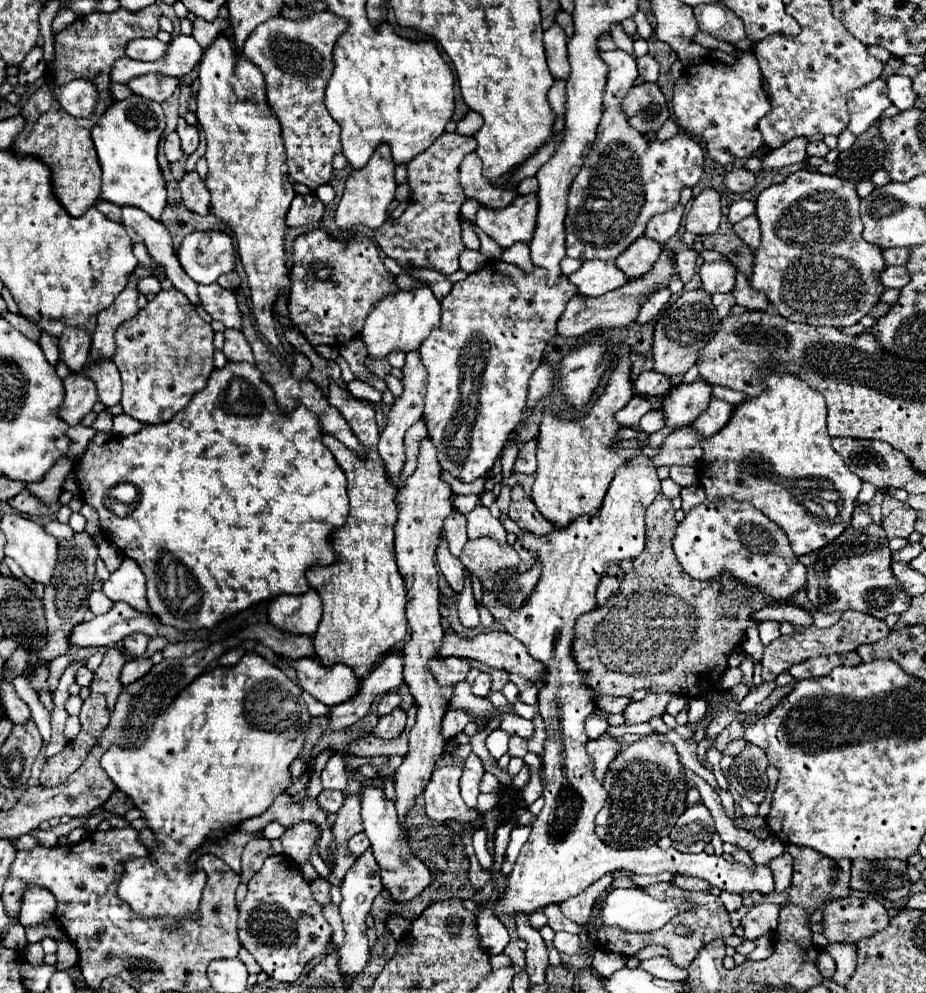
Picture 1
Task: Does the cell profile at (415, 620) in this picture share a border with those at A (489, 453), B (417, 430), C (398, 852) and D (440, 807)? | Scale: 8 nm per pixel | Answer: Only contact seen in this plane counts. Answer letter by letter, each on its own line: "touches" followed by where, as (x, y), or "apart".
A: touches (436, 450)
B: touches (416, 459)
C: touches (398, 819)
D: touches (428, 781)

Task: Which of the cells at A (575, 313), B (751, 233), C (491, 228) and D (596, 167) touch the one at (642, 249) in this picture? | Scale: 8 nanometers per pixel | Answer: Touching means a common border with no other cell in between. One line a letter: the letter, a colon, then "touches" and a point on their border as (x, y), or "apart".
A: touches (650, 269)
B: apart
C: apart
D: touches (629, 246)

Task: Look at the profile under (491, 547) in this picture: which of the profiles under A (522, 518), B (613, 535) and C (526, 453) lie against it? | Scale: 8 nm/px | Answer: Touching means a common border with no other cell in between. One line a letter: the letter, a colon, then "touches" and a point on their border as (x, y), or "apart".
A: apart
B: touches (516, 552)
C: apart

